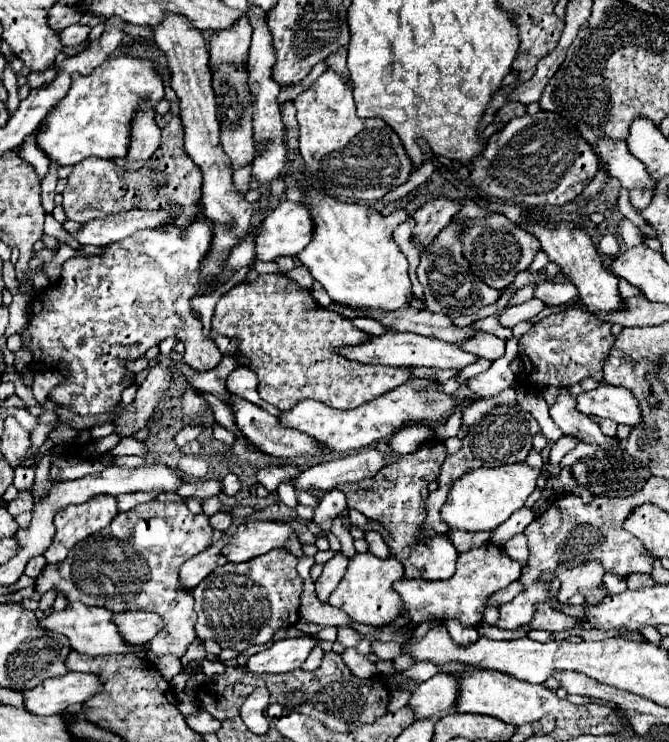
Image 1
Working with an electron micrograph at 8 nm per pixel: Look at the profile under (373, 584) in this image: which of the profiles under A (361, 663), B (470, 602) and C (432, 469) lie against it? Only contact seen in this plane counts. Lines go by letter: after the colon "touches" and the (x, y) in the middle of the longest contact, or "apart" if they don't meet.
A: apart
B: touches (399, 595)
C: touches (400, 563)

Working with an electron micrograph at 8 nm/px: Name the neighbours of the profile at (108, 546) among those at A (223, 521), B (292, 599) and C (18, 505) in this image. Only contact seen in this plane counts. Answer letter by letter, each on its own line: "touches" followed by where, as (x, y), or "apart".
A: touches (210, 524)
B: touches (195, 613)
C: apart

